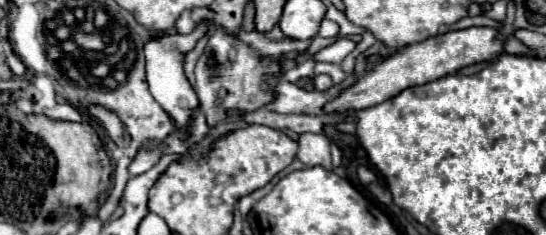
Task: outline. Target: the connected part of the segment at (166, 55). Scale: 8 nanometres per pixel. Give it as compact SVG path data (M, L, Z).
M202 21L198 23L198 27L190 33L190 35L164 35L160 39L152 39L146 43L144 53L146 53L146 79L150 85L150 93L152 97L160 103L160 107L176 121L176 125L180 129L186 129L188 123L192 121L192 113L198 107L198 97L194 93L194 89L190 87L188 79L184 77L182 71L182 57L186 51L190 51L194 47L194 43L206 33L208 23Z

